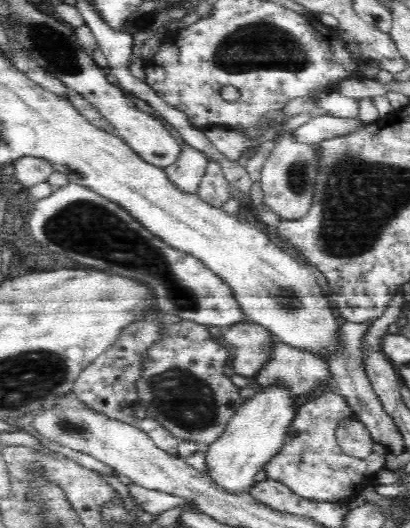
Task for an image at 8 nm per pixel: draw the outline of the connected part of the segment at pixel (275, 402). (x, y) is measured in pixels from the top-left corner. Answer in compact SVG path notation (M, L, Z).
M264 390L239 408L225 432L204 450L204 474L219 490L231 496L248 494L256 482L256 475L283 447L287 427L297 413L294 404L285 390Z

